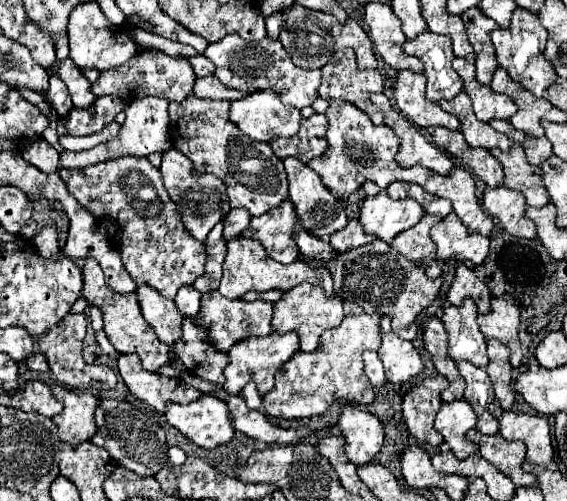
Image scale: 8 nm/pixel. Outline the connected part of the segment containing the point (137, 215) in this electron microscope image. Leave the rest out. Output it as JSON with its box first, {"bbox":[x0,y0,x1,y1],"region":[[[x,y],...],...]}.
{"bbox":[60,157,206,299],"region":[[[118,157],[118,159],[102,161],[92,167],[84,167],[84,169],[60,169],[60,179],[66,183],[68,193],[82,207],[86,207],[86,211],[90,211],[94,215],[94,219],[104,225],[110,239],[118,243],[122,263],[124,263],[126,271],[132,275],[136,285],[146,283],[148,287],[154,287],[156,291],[160,291],[164,297],[174,299],[174,295],[178,293],[180,287],[192,285],[194,279],[198,275],[202,275],[204,259],[206,259],[204,243],[196,241],[190,233],[186,233],[186,229],[182,227],[182,221],[176,213],[176,205],[172,203],[172,199],[168,197],[168,193],[164,189],[160,171],[156,167],[152,167],[148,163],[148,159]]]}

